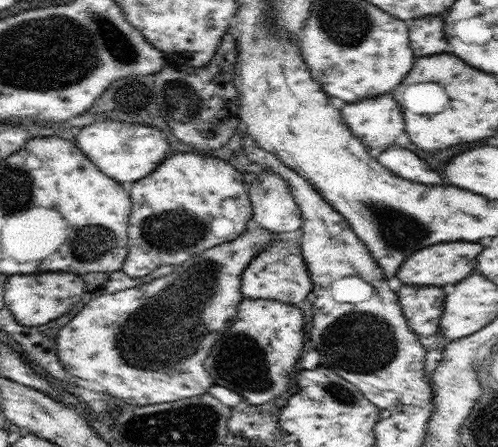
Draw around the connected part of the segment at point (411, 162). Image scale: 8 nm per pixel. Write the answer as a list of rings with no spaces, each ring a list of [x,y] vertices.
[[[388,146],[377,157],[382,166],[398,177],[425,185],[440,185],[442,178],[424,160],[404,147]]]

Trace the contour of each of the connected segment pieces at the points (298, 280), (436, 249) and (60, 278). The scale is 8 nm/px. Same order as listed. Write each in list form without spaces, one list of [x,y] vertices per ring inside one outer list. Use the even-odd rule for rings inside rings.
[[[285,235],[261,250],[242,273],[241,293],[244,299],[276,300],[284,304],[300,305],[303,300],[312,298],[313,282],[300,245],[296,236]]]
[[[441,242],[423,248],[409,256],[396,273],[405,285],[446,286],[456,284],[462,278],[468,278],[476,268],[476,256],[482,252],[482,246],[476,242]]]
[[[40,272],[40,274],[16,274],[7,278],[4,285],[4,301],[17,321],[24,326],[48,324],[54,318],[66,314],[84,294],[84,280],[70,272]]]

